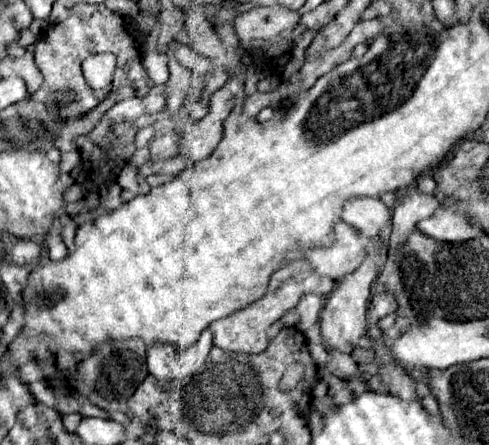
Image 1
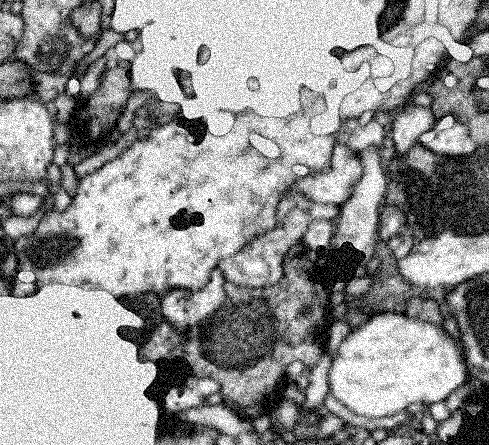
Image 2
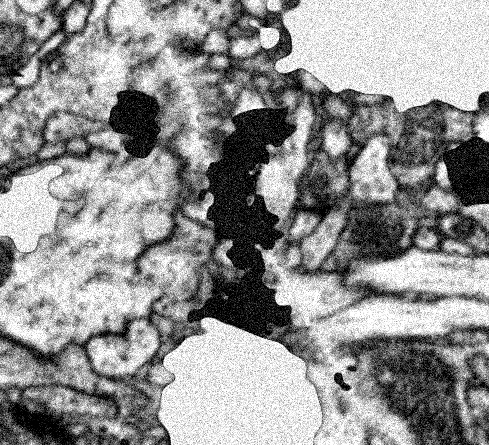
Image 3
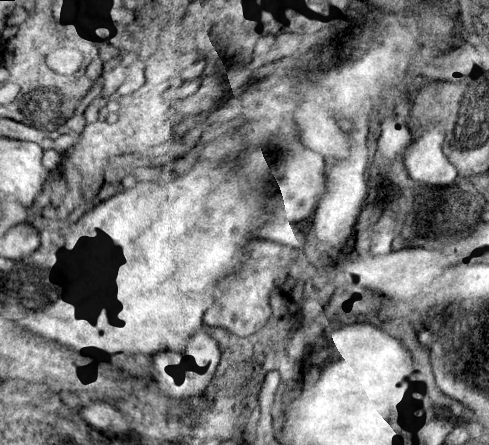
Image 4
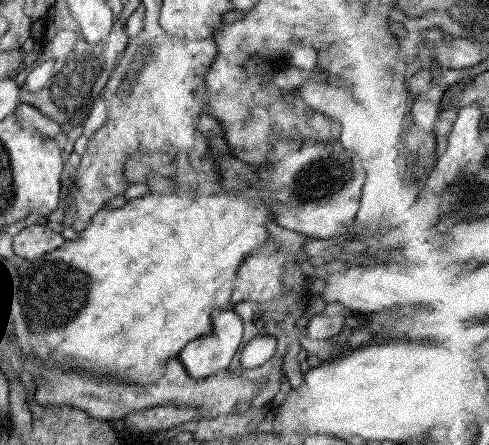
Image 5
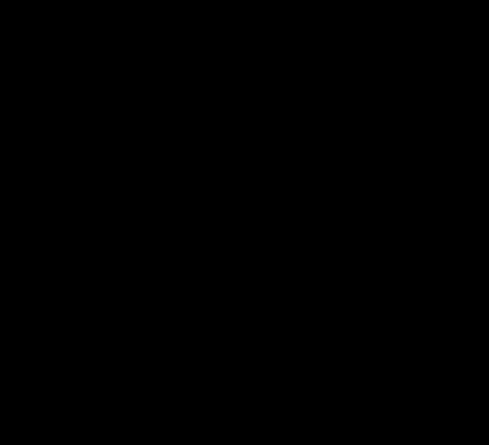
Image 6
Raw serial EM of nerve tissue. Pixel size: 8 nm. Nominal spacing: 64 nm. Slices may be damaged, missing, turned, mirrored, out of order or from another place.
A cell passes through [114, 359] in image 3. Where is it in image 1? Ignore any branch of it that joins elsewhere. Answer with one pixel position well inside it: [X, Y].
[167, 361]

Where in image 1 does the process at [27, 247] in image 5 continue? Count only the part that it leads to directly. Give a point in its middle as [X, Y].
[27, 252]

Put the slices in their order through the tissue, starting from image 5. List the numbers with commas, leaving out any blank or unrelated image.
5, 3, 4, 2, 1

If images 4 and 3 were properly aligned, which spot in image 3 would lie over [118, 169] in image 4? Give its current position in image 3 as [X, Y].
[64, 128]

